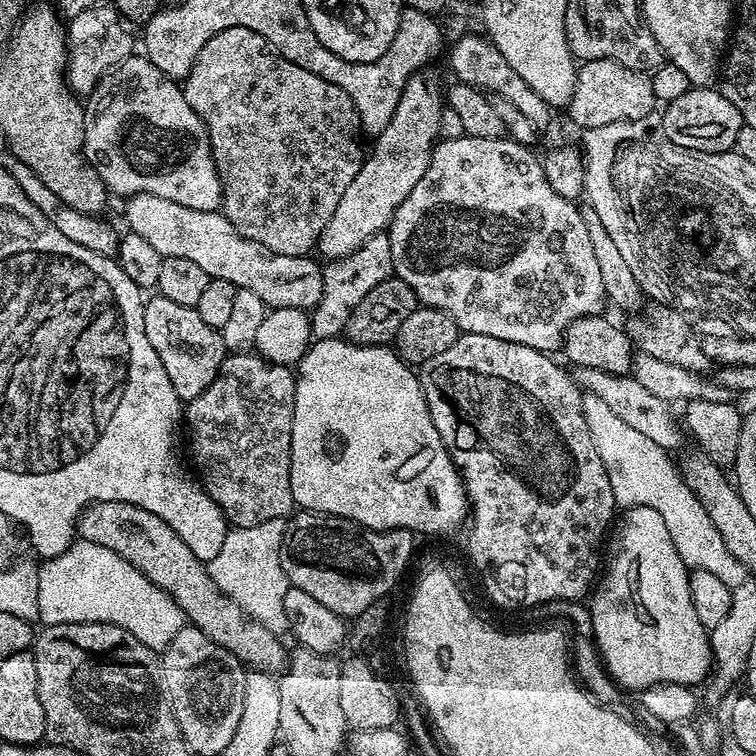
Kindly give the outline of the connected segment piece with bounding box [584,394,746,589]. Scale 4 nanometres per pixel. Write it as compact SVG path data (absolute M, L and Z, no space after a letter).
M591 394L584 397L584 413L586 426L590 426L590 438L594 438L594 446L598 450L598 458L606 466L606 474L610 478L610 486L614 490L617 505L624 508L634 506L650 506L650 510L658 510L666 521L666 530L670 530L670 538L674 538L674 550L688 565L689 569L710 570L726 586L732 589L746 579L746 569L730 550L726 550L726 542L714 530L714 522L706 514L706 510L698 502L698 498L686 486L683 471L671 460L665 449L654 446L650 438L638 434L628 423L622 422L602 398Z

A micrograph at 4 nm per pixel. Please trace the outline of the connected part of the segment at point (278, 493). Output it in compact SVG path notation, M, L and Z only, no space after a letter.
M252 350L233 352L225 355L214 382L210 382L198 398L187 401L183 409L182 420L186 425L186 436L188 432L192 439L192 456L196 459L198 479L206 494L214 498L229 525L238 528L258 526L258 522L284 520L293 511L290 466L296 378L297 373L289 365L271 364Z

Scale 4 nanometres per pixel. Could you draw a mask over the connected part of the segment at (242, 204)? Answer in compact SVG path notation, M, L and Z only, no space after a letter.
M246 26L227 28L214 34L214 38L207 40L202 46L198 58L194 58L194 66L190 70L190 74L184 77L182 87L190 110L194 110L194 114L198 114L198 118L202 118L208 131L214 166L218 170L220 179L222 211L226 219L234 226L234 230L238 230L238 234L258 242L267 252L277 252L287 256L309 255L319 245L322 230L326 226L326 222L330 222L330 218L338 206L338 201L342 199L342 194L346 194L346 186L350 186L350 182L354 182L354 174L358 174L358 170L364 165L366 152L365 149L360 149L362 129L350 94L346 94L346 90L334 86L334 82L326 82L326 78L318 78L318 74L310 74L310 70L302 70L302 66L294 66L294 62L279 56L275 47L268 44L266 38L262 38L262 34L258 34Z

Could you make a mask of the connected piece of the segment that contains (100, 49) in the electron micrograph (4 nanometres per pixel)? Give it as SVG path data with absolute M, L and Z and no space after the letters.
M101 2L90 10L82 10L82 14L73 16L67 21L66 83L77 97L91 96L93 90L98 86L98 82L107 72L111 72L117 64L133 55L131 30L133 31L124 17L108 2Z

